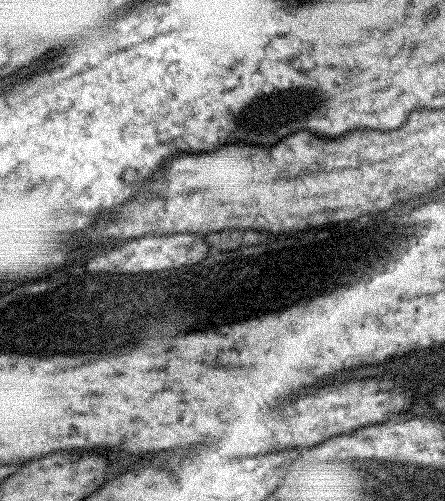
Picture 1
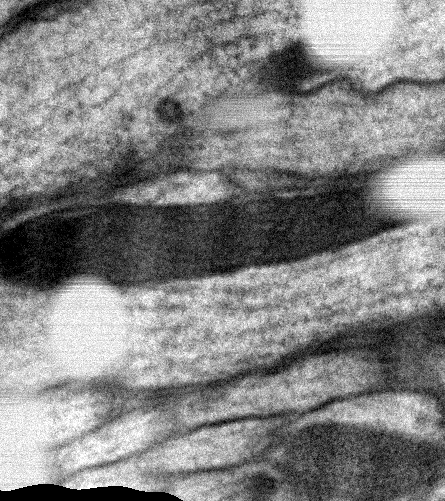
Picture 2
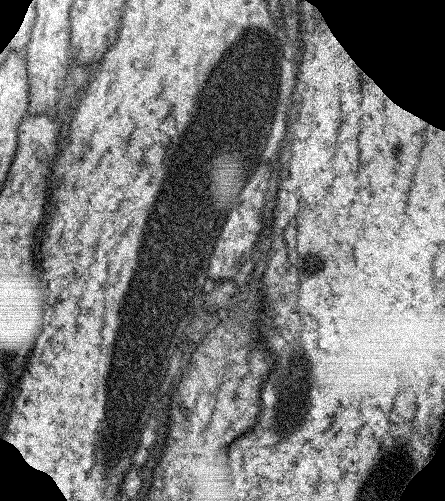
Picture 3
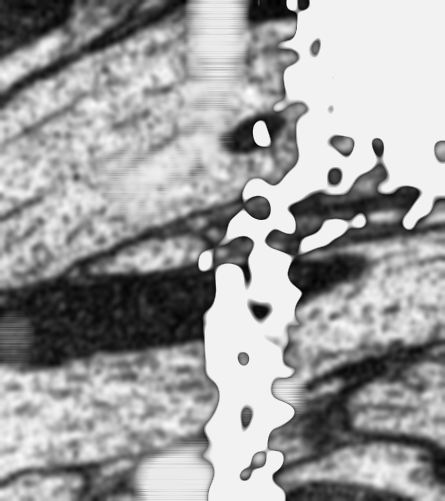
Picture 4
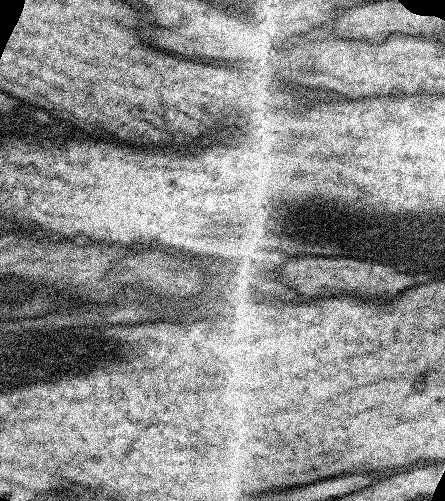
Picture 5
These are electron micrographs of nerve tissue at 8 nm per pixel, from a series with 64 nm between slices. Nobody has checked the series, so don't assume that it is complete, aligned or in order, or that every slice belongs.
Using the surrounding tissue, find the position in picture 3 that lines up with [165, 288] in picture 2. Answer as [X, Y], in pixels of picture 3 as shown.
[156, 178]

